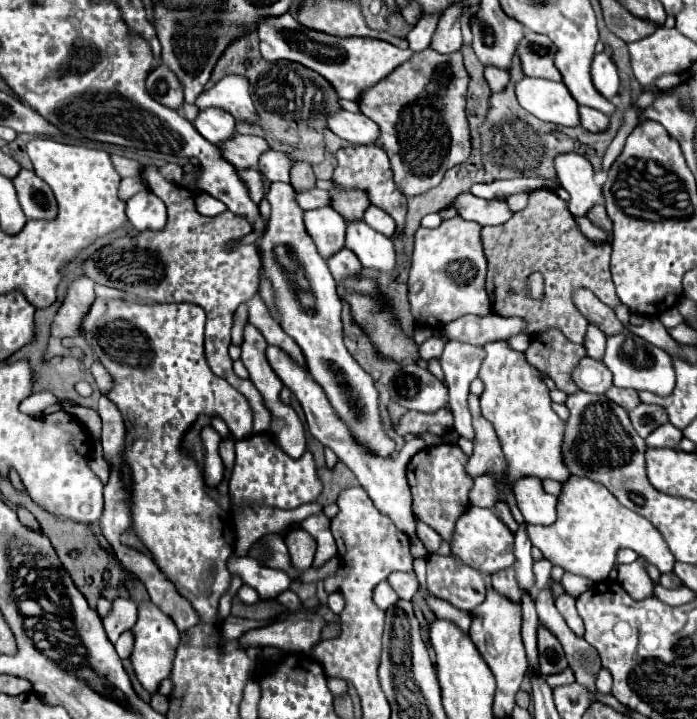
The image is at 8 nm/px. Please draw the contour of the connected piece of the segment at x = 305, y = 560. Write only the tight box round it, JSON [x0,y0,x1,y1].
[285,531,315,571]

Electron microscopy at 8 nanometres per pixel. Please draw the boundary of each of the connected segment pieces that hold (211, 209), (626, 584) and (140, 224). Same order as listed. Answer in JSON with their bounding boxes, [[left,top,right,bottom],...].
[[195,193,227,217],[617,556,653,599],[127,191,167,231]]

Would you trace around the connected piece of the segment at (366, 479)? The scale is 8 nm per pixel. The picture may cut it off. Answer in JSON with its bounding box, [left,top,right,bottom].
[266,345,427,537]

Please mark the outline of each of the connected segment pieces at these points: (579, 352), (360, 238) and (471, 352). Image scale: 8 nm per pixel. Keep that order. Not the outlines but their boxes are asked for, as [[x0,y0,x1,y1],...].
[[525,329,587,395],[347,221,395,273],[441,341,483,441]]

